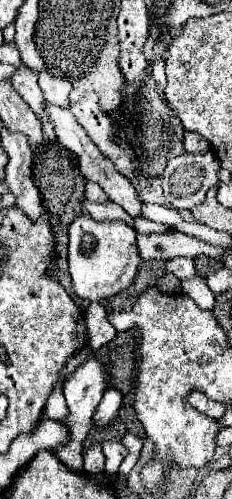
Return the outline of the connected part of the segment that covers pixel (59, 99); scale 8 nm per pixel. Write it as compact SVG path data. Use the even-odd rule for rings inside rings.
M45 69L39 73L39 87L41 87L47 103L55 103L59 107L69 107L69 91L73 89L69 79L57 77Z

